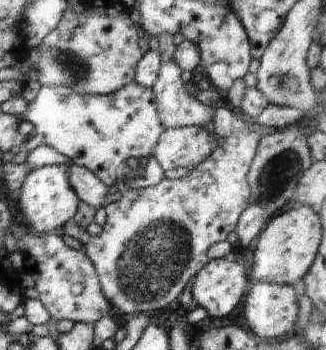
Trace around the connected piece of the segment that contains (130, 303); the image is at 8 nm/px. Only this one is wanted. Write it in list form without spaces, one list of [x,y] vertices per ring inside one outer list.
[[[223,101],[213,111],[213,130],[218,140],[215,150],[183,178],[165,177],[157,186],[131,189],[125,192],[117,202],[105,206],[107,222],[103,232],[93,238],[72,219],[61,229],[61,233],[77,238],[83,243],[85,254],[93,262],[103,295],[122,318],[129,315],[171,308],[178,302],[187,282],[204,267],[209,260],[207,250],[221,240],[227,240],[228,234],[235,230],[241,213],[248,206],[250,188],[246,174],[253,162],[258,142],[267,132],[259,124],[249,124],[235,118],[235,110]]]

